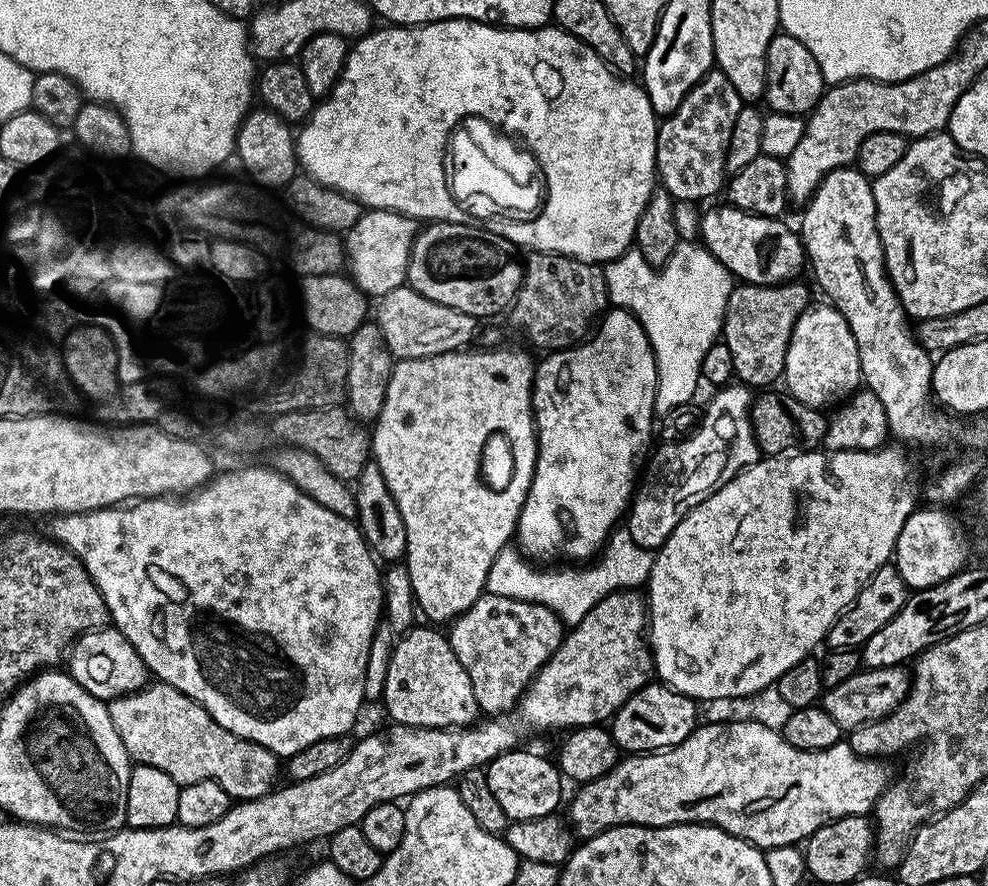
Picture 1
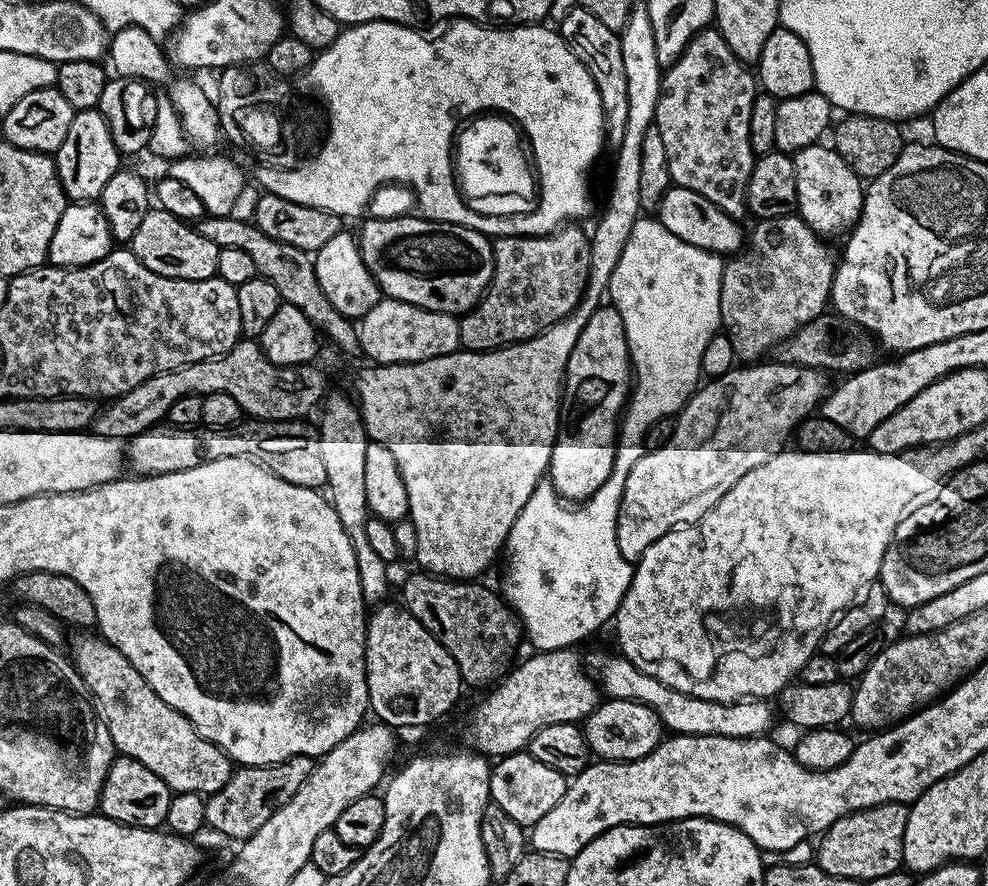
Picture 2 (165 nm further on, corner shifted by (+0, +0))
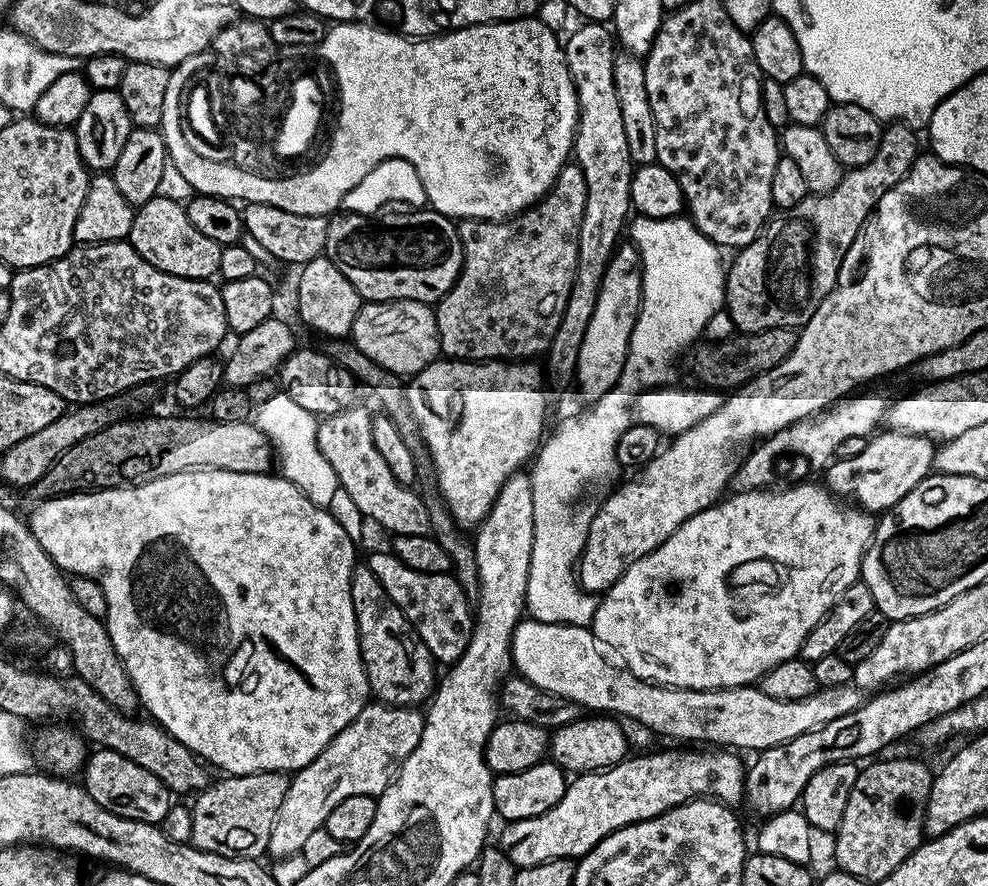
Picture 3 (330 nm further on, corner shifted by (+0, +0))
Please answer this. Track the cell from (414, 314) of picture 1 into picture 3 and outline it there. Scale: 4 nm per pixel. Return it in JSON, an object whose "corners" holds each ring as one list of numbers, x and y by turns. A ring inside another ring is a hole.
{"corners":[[413,300,365,303,356,315,350,340,362,354,396,378,415,376,441,355,433,305]]}

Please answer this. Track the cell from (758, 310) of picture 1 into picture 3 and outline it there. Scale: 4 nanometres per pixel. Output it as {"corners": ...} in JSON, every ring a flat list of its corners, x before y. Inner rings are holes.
{"corners":[[892,122,884,128,884,137,880,140,880,149,868,164,845,171,834,190,823,194,810,194,798,206,783,209,773,215,764,226,764,231,754,238,745,248,739,249,736,256,726,268,724,285,724,302,730,318,734,318,734,326,741,333,761,332,771,328,799,329,818,310,832,289,837,287,841,279,840,267,844,264,844,255,852,248,852,243,860,236,864,223,869,223,876,203,897,184,910,170,916,161,917,133,907,124]]}

